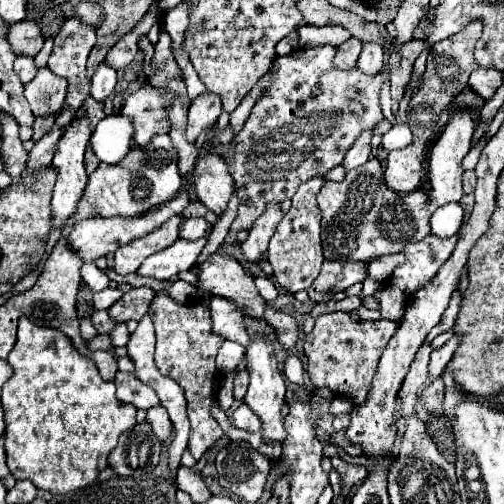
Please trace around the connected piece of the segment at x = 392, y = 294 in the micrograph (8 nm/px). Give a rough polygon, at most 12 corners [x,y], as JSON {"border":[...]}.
{"border":[[459,234],[407,244],[405,262],[373,294],[381,318],[399,322],[405,302],[435,278]]}

